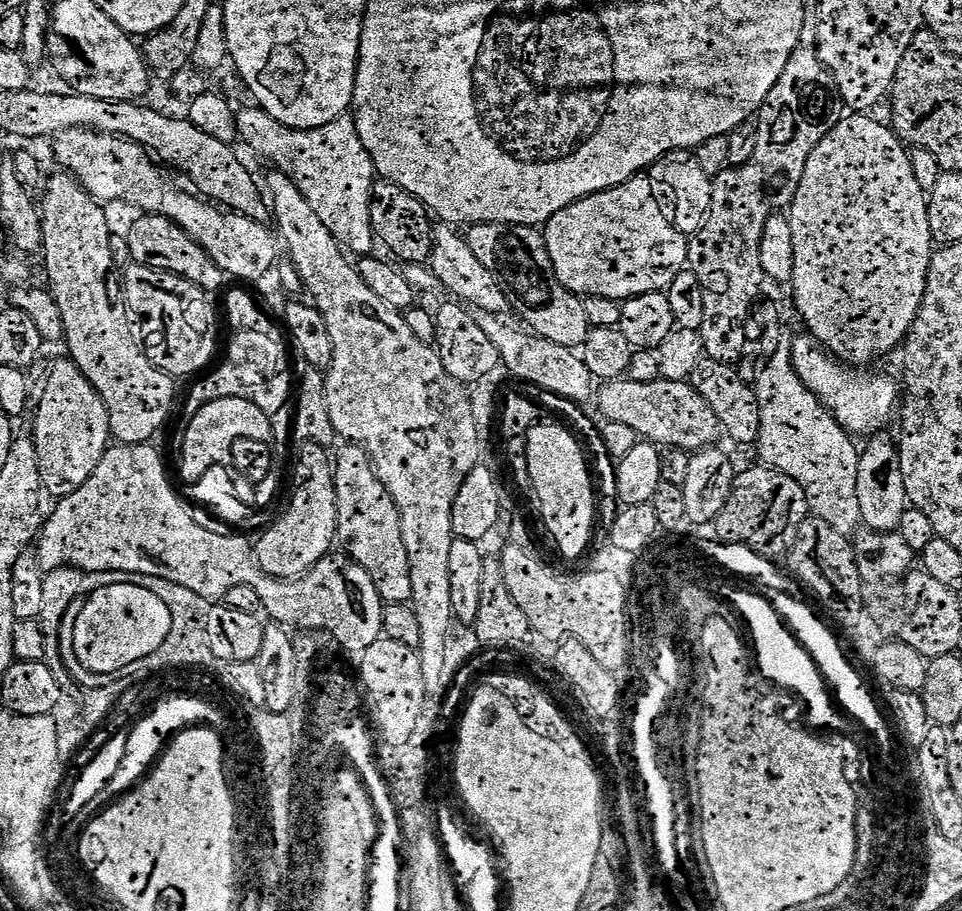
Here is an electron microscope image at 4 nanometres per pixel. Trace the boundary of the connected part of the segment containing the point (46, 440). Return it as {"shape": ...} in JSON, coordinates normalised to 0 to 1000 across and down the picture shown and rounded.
{"shape":[[[65,393],[54,404],[42,445],[37,448],[37,474],[40,512],[44,529],[55,547],[77,542],[98,520],[102,507],[106,507],[114,491],[114,463],[106,437],[96,427],[96,420],[74,393]]]}

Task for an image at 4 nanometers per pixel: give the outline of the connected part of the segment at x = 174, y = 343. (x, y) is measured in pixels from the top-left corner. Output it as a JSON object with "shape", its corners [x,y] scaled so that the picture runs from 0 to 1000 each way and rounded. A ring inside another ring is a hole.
{"shape":[[[136,289],[128,295],[127,303],[127,334],[139,352],[146,380],[150,383],[154,396],[165,408],[180,415],[200,412],[203,414],[211,409],[226,394],[225,368],[228,367],[229,360],[225,357],[221,326],[193,305],[176,299],[165,299],[147,290]]]}

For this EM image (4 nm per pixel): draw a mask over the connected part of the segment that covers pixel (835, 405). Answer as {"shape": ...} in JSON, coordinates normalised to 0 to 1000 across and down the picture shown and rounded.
{"shape":[[[827,369],[823,378],[823,396],[826,408],[834,419],[865,453],[877,472],[885,477],[900,476],[922,461],[929,439],[935,438],[933,417],[919,408],[894,408],[888,413],[884,405],[867,395],[861,387],[852,384],[849,375],[842,369]]]}

